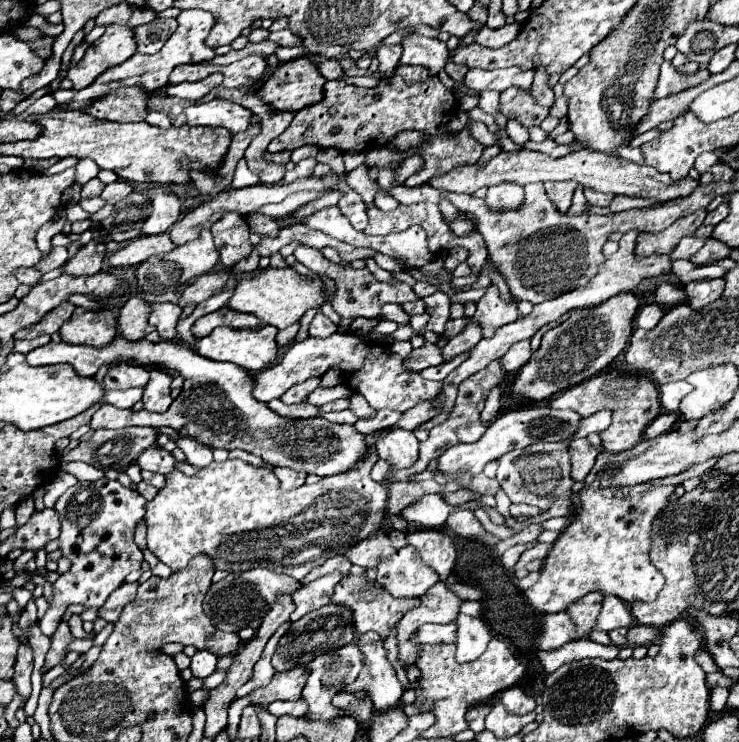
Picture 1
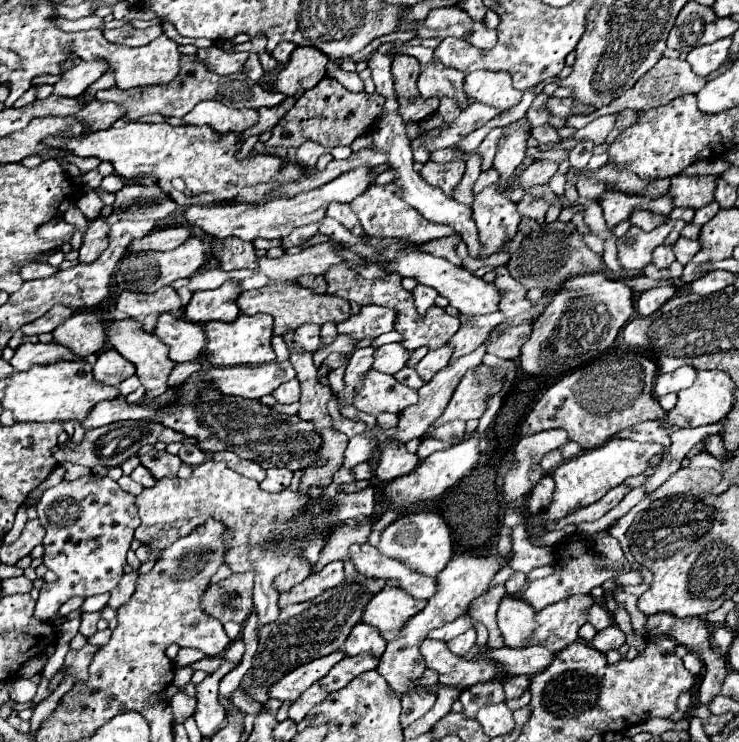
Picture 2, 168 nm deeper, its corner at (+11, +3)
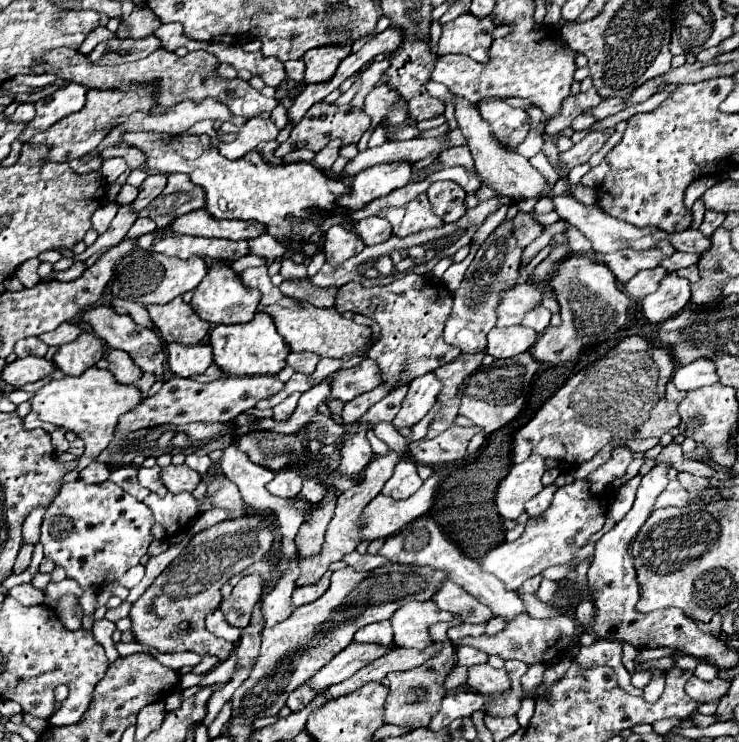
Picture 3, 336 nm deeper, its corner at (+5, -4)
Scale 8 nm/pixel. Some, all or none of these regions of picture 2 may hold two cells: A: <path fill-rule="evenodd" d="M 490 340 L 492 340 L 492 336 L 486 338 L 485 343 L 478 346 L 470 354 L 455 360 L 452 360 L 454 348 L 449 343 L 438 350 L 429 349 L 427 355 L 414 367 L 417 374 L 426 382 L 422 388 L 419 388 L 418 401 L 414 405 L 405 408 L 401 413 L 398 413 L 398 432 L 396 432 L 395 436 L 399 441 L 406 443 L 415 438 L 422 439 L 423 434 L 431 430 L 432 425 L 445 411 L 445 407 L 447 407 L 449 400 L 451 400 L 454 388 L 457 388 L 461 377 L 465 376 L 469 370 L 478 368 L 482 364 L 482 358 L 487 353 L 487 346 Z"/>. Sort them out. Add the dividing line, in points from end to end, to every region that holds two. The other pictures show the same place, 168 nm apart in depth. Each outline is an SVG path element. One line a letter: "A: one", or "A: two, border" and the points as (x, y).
A: two, border (452, 360), (448, 361), (426, 382)

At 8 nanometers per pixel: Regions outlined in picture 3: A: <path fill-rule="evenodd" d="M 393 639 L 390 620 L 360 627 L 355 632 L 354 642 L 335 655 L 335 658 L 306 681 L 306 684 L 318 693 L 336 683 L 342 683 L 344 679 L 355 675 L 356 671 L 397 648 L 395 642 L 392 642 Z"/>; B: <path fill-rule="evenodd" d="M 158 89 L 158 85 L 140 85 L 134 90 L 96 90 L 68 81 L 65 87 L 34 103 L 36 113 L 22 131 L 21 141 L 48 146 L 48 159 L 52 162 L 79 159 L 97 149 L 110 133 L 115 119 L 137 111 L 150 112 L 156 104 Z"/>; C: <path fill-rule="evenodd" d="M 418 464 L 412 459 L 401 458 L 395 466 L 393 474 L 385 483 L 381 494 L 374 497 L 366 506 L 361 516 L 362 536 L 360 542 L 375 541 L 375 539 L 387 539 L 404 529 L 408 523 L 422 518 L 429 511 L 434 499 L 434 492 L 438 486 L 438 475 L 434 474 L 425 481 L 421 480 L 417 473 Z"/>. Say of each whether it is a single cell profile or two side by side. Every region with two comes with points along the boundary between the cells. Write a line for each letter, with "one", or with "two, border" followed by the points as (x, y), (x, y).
A: two, border (354, 642), (378, 642), (381, 645), (388, 645), (392, 642)
B: two, border (88, 88), (80, 109), (61, 118), (47, 130), (35, 133), (28, 141)
C: two, border (423, 481), (415, 492), (403, 499), (395, 499), (381, 494)

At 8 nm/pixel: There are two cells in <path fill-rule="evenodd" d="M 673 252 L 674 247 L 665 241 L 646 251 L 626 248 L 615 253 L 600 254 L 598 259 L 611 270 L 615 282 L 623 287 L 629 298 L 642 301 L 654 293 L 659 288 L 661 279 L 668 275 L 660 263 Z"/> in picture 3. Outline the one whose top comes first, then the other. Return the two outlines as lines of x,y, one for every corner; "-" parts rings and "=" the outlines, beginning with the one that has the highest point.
665,241
646,251
626,248
615,253
600,254
598,259
611,270
619,287
624,287
639,271
660,266
663,259
670,257
673,252
674,247
=
660,266
641,270
626,283
623,290
632,300
642,301
659,288
659,283
665,275
668,275
667,271

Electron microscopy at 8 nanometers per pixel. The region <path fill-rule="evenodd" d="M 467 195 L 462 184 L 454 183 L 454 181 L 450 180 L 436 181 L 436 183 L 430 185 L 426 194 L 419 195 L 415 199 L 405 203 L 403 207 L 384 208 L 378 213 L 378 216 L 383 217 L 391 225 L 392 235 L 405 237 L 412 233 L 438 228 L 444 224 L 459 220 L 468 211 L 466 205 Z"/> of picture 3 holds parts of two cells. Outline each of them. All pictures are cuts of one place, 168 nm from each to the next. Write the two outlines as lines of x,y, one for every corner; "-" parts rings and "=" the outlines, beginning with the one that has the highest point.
436,181
430,185
426,191
429,198
431,209
435,215
443,219
444,224
452,223
468,211
466,205
466,196
462,184
454,181
=
426,194
419,195
405,203
403,207
384,208
378,216
388,221
392,228
392,235
397,237
405,237
444,225
443,219
435,215
434,210
431,209

